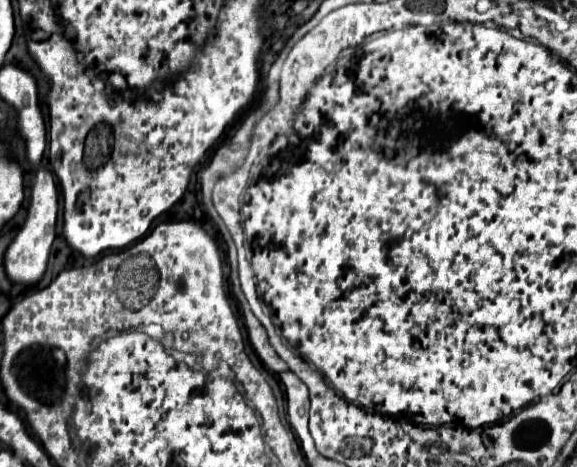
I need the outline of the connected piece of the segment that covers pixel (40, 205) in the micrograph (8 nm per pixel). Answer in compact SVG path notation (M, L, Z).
M41 167L35 175L35 183L31 189L31 205L29 205L27 221L21 227L21 231L17 233L17 237L13 239L13 243L7 247L7 253L5 253L5 269L7 269L7 275L11 281L35 283L41 279L41 275L45 273L45 267L47 267L47 259L49 259L53 239L55 239L57 215L59 215L57 183L55 183L53 173Z

